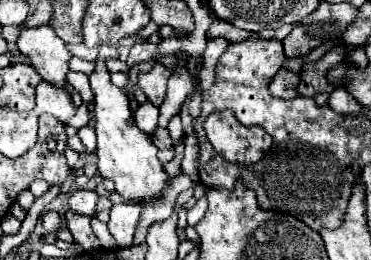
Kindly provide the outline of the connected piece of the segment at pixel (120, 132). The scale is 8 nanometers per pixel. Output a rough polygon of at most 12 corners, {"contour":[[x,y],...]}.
{"contour":[[100,44],[90,74],[98,172],[126,200],[166,186],[152,138],[130,126],[130,98],[110,82]]}

